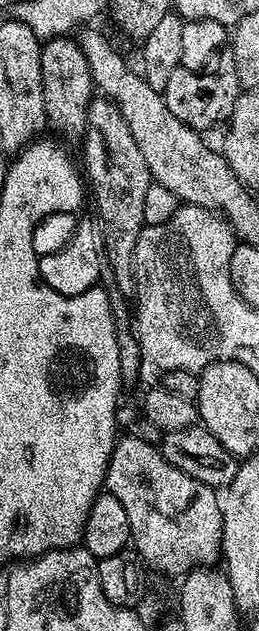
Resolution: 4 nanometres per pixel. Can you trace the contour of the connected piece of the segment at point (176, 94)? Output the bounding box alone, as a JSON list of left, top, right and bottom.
[163,48,242,132]

